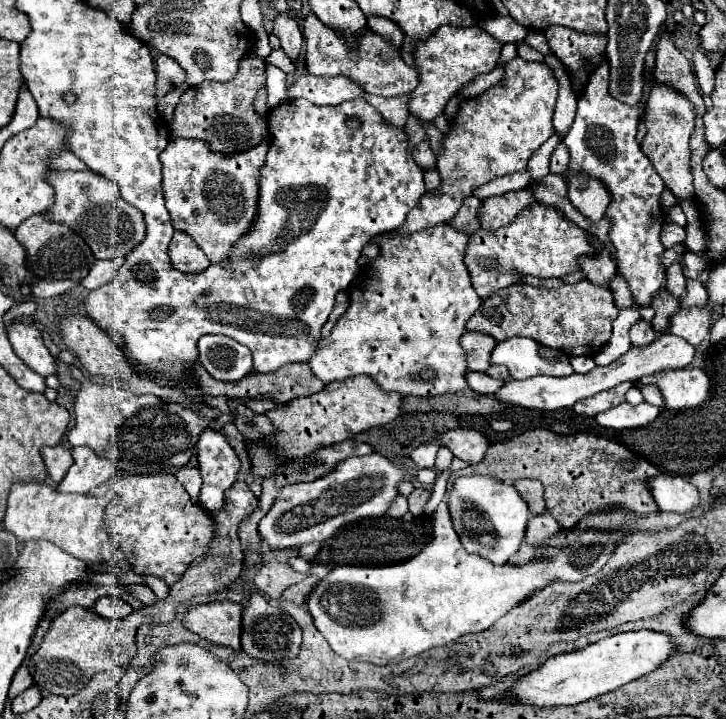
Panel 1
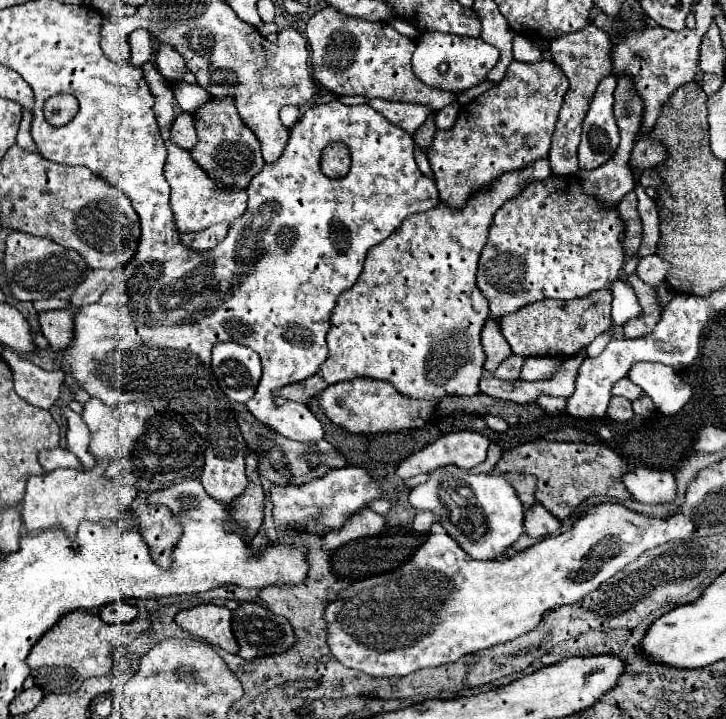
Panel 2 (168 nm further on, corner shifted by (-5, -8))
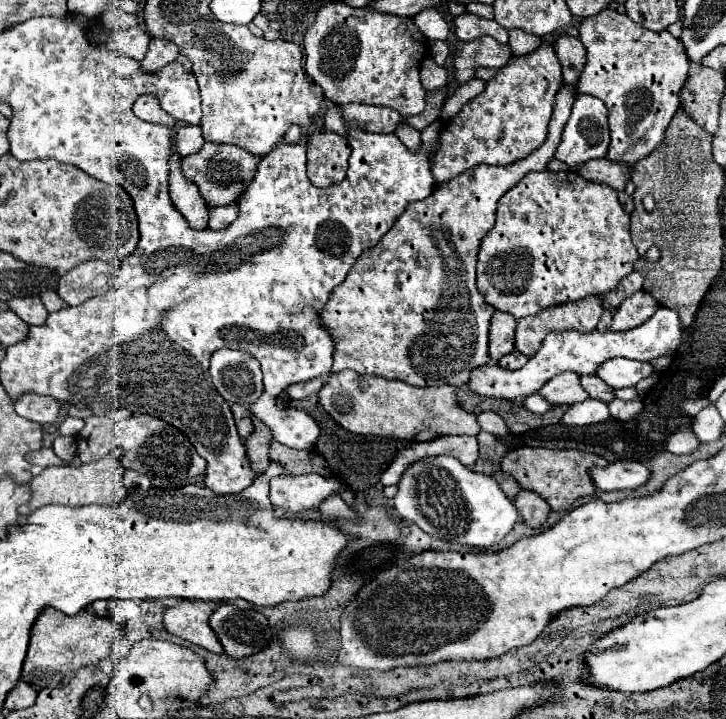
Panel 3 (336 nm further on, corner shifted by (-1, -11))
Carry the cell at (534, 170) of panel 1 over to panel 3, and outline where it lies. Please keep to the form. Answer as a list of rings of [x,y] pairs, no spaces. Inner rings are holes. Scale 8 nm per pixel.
[[[564,84],[560,86],[558,94],[556,94],[556,106],[554,106],[554,116],[548,124],[548,138],[546,142],[538,148],[538,152],[532,152],[526,160],[518,160],[510,166],[476,166],[474,170],[468,170],[464,174],[460,174],[458,178],[440,184],[434,188],[434,192],[420,202],[414,202],[406,208],[406,212],[394,222],[394,226],[384,234],[384,238],[374,246],[368,248],[366,252],[362,252],[362,256],[356,260],[356,264],[350,268],[346,280],[334,288],[334,292],[330,294],[328,304],[322,310],[322,326],[330,332],[330,338],[334,340],[334,364],[332,364],[332,372],[342,372],[342,370],[354,370],[358,374],[368,374],[368,376],[380,376],[386,380],[402,380],[410,386],[418,386],[418,388],[430,388],[430,386],[454,386],[454,388],[464,388],[470,382],[470,372],[474,372],[474,368],[480,368],[480,364],[488,364],[488,324],[492,318],[494,308],[490,308],[490,304],[484,302],[482,294],[476,290],[476,254],[480,248],[482,238],[490,232],[490,228],[494,228],[494,220],[496,220],[496,204],[498,200],[504,196],[506,190],[510,190],[514,184],[518,184],[518,180],[522,180],[522,176],[526,176],[526,172],[538,172],[538,170],[546,170],[546,164],[554,158],[554,152],[560,142],[561,133],[564,130],[564,122],[570,118],[570,108],[574,102],[574,90],[566,88]]]

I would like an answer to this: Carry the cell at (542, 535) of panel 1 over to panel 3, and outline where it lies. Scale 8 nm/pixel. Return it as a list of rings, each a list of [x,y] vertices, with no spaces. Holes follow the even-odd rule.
[[[520,490],[516,500],[514,500],[514,506],[518,508],[520,518],[526,526],[536,528],[536,530],[546,526],[546,520],[550,516],[550,506],[540,496],[536,496],[534,492]]]

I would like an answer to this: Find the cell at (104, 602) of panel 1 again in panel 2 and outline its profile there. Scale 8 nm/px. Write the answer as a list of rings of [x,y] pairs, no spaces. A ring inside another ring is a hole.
[[[116,601],[100,609],[100,617],[106,623],[130,623],[136,619],[136,607],[128,601]]]

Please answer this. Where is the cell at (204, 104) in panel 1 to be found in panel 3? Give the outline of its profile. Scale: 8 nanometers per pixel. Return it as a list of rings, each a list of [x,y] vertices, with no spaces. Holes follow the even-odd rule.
[[[204,142],[202,150],[182,158],[184,176],[194,180],[194,184],[198,184],[202,198],[210,208],[236,202],[238,196],[246,190],[246,186],[250,186],[250,182],[254,180],[258,164],[260,164],[260,158],[246,152],[244,148],[230,146],[230,144],[214,144],[214,142]]]

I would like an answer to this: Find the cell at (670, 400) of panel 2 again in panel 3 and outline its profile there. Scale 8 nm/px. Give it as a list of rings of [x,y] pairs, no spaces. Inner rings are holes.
[[[614,358],[604,362],[598,368],[598,376],[606,380],[612,388],[628,388],[636,386],[638,380],[644,380],[646,376],[656,376],[658,370],[652,364],[642,364],[638,360],[628,360],[628,358]]]

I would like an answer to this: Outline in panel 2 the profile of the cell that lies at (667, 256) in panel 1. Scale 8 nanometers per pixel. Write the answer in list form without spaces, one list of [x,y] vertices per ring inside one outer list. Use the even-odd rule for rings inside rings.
[[[650,255],[650,257],[644,257],[640,259],[638,267],[636,267],[636,275],[646,283],[646,285],[652,285],[652,287],[658,287],[664,277],[666,277],[666,263],[658,257],[658,255]]]

